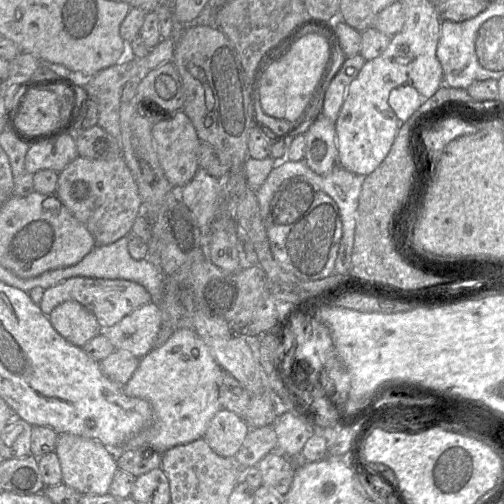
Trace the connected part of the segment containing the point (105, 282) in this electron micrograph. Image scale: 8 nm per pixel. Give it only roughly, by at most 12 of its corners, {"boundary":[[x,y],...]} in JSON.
{"boundary":[[76,276],[46,289],[48,317],[76,301],[103,332],[151,303],[133,281]]}

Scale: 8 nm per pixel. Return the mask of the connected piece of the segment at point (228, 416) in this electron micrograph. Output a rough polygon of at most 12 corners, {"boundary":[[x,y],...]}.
{"boundary":[[221,409],[203,439],[217,455],[234,458],[250,430]]}

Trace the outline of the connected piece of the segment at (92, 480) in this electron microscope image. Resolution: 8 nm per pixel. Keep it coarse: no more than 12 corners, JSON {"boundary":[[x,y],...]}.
{"boundary":[[59,434],[61,483],[105,495],[118,469],[115,451]]}

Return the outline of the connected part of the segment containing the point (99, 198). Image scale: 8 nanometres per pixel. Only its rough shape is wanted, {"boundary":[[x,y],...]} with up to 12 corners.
{"boundary":[[78,156],[54,194],[95,246],[131,232],[142,213],[123,156]]}

